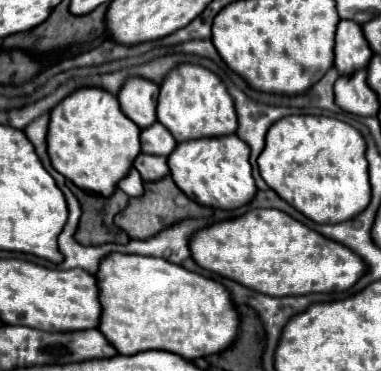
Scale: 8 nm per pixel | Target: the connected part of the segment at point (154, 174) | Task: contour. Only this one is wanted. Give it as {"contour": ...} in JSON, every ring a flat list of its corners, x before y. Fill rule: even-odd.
{"contour":[[138,154,138,158,134,160,134,168,140,172,142,180,146,180,146,182,160,180,168,174,166,158,152,156,152,154]]}

